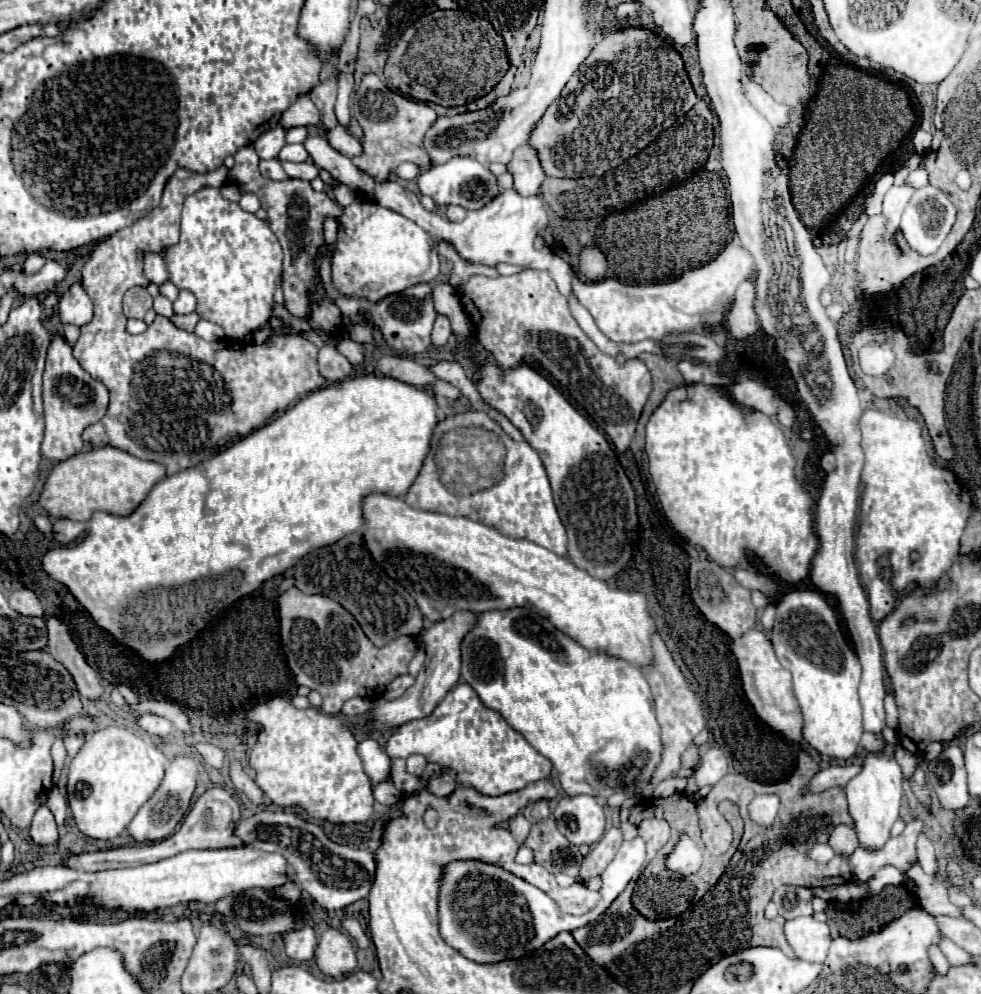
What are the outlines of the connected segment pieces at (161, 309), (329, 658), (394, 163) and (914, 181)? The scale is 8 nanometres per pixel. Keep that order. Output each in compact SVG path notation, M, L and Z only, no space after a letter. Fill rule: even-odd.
M158 295L158 297L154 299L154 311L156 311L158 315L166 317L166 319L172 319L172 315L174 315L172 303L170 303L166 297L162 297L162 295Z
M290 587L280 595L278 607L282 649L288 667L298 685L306 685L322 695L324 703L320 709L328 715L340 713L344 701L356 695L368 701L380 699L394 677L408 673L408 663L418 649L410 637L398 637L384 647L376 647L366 639L358 621L340 603L326 599L326 595L302 595L302 591Z
M368 73L362 77L360 87L354 93L354 117L364 129L364 155L354 157L352 163L360 171L366 171L366 175L374 175L374 179L388 179L390 173L404 161L420 163L420 167L430 165L428 153L422 149L422 137L438 117L430 105L408 101L406 97L390 91L378 75Z
M919 167L909 174L906 182L917 189L923 187L929 183L928 172L923 167Z

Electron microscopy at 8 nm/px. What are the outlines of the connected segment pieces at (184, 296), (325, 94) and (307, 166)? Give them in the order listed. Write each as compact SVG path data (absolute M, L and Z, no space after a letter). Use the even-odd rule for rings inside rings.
M182 289L180 295L178 295L178 299L174 301L174 311L176 311L176 313L192 313L194 309L196 309L196 299L194 299L194 295L192 295L190 291Z
M334 75L310 91L310 99L320 109L320 117L322 117L320 123L324 125L326 131L330 131L330 127L338 125L336 115L334 115L334 101L336 101L336 89L338 89L336 83L338 83L338 79Z
M304 161L304 163L282 163L282 167L288 173L288 177L292 177L292 179L312 181L312 179L318 177L318 167L312 161Z

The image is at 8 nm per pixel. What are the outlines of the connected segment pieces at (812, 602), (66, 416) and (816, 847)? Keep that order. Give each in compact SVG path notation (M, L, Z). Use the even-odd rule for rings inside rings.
M792 591L782 597L776 605L776 623L770 635L776 657L780 663L792 673L794 695L800 703L804 715L804 739L810 743L820 755L828 755L834 759L852 759L860 751L860 737L864 733L862 727L862 705L858 699L860 685L860 663L856 653L850 649L844 639L836 613L826 603L824 595L818 591Z
M54 337L48 349L42 399L46 419L42 455L52 461L64 461L80 453L84 449L82 431L98 423L108 409L108 389L80 367L72 355L72 347L62 337Z
M815 843L808 850L807 855L819 863L826 863L831 860L836 853L828 844Z

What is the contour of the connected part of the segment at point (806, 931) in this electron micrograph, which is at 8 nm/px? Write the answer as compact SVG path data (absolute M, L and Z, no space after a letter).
M796 917L786 921L784 935L798 959L824 963L832 943L826 923L820 923L814 917Z

